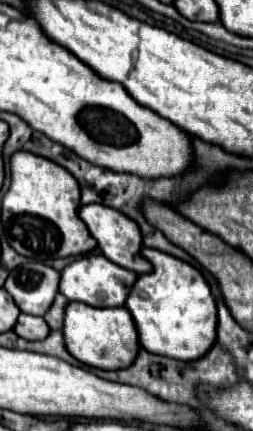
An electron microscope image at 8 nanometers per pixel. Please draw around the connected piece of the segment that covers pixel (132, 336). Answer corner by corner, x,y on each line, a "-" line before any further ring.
69,302
65,308
65,344
73,358
101,370
123,370
133,364
139,352
137,326
133,324
125,306
119,308
93,308
83,302

